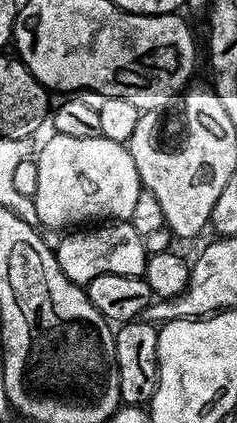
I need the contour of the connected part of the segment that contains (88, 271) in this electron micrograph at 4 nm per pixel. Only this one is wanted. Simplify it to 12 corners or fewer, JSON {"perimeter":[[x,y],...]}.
{"perimeter":[[130,222],[66,231],[55,251],[71,282],[145,275]]}

